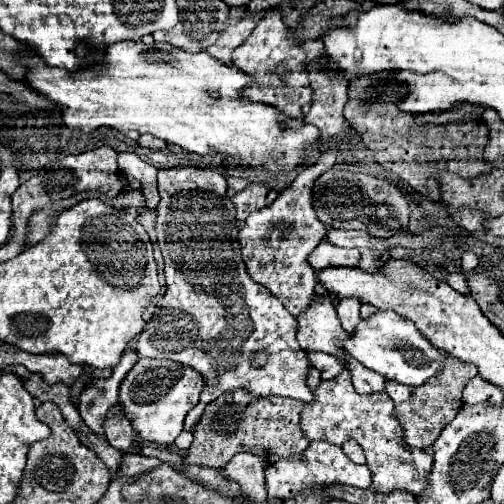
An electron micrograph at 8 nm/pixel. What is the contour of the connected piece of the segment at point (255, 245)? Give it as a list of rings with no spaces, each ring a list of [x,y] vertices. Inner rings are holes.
[[[330,149],[328,153],[324,153],[324,157],[320,157],[318,163],[308,165],[304,171],[300,171],[300,175],[292,181],[292,185],[286,187],[272,205],[252,213],[238,235],[248,275],[256,283],[264,285],[274,297],[278,297],[280,303],[294,317],[300,315],[312,301],[316,279],[312,275],[314,269],[308,265],[306,257],[318,247],[318,243],[326,235],[326,227],[316,217],[316,211],[312,207],[312,187],[314,181],[334,165],[336,165],[336,151]],[[280,221],[284,221],[284,225],[280,225]]]

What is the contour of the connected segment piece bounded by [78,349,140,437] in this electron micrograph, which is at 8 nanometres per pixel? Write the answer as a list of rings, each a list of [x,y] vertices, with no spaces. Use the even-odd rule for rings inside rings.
[[[128,349],[120,363],[112,369],[112,375],[108,379],[94,379],[92,385],[88,385],[82,395],[80,395],[80,401],[78,401],[78,411],[82,415],[82,419],[86,421],[86,425],[100,437],[104,437],[104,429],[102,429],[102,423],[104,423],[104,417],[106,417],[106,411],[118,401],[118,387],[120,387],[120,381],[126,377],[128,369],[132,367],[132,363],[140,359],[140,355],[134,351],[134,349]]]

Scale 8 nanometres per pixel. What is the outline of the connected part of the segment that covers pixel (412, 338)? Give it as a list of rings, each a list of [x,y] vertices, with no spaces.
[[[378,311],[368,321],[360,321],[356,331],[350,335],[350,339],[344,343],[348,353],[360,361],[364,367],[384,375],[386,379],[398,381],[402,385],[418,387],[424,385],[430,377],[440,373],[444,367],[446,355],[444,351],[436,349],[418,329],[412,325],[412,321],[400,317],[394,311]]]

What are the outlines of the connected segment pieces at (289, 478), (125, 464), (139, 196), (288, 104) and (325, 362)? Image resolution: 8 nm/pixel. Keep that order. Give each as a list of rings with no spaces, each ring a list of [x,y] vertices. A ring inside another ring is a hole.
[[[324,447],[316,449],[316,463],[274,463],[266,469],[266,489],[268,489],[268,501],[288,501],[302,489],[320,489],[320,487],[334,487],[334,485],[352,485],[370,489],[370,469],[368,465],[356,465],[348,459],[348,455],[340,447]]]
[[[126,453],[124,459],[122,459],[122,465],[120,465],[118,475],[132,475],[134,477],[134,475],[148,473],[148,471],[152,471],[158,465],[160,465],[160,461],[156,457],[144,457],[144,455]]]
[[[122,190],[116,201],[112,201],[110,205],[114,205],[116,209],[122,209],[124,206],[144,207],[144,195],[140,190]]]
[[[268,9],[266,15],[258,21],[252,35],[234,49],[232,61],[240,71],[252,75],[254,79],[254,83],[244,91],[250,101],[274,105],[288,117],[304,117],[310,105],[310,81],[306,69],[308,61],[302,47],[294,41],[294,37],[290,37],[292,33],[294,31],[284,23],[282,11]]]
[[[308,353],[308,359],[310,359],[312,367],[316,367],[322,373],[322,381],[332,379],[344,371],[344,365],[328,353]]]

